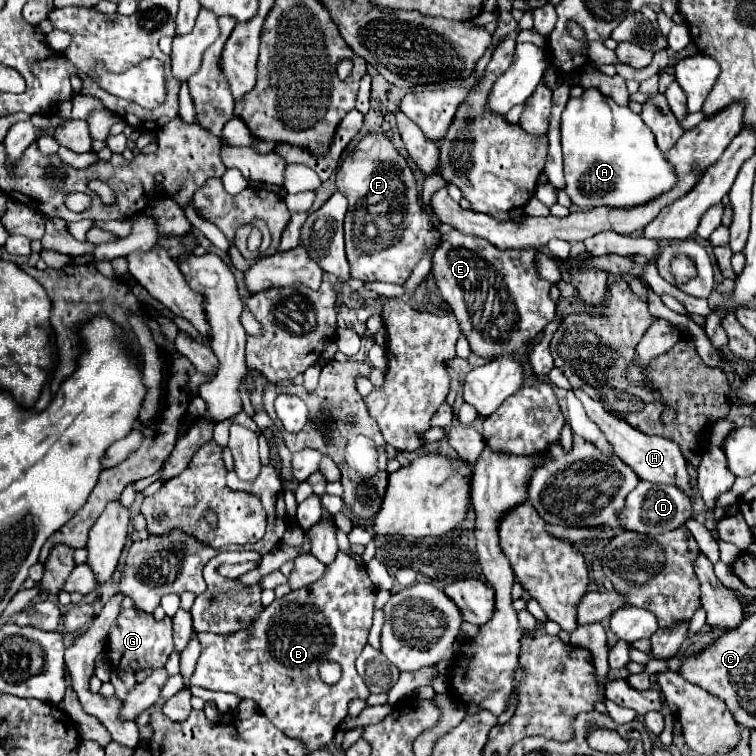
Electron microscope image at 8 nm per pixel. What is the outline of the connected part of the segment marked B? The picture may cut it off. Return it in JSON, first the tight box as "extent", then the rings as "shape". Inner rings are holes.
{"extent":[190,552,376,752],"shape":[[[340,552],[318,582],[294,590],[280,600],[274,600],[268,608],[262,610],[260,618],[248,630],[240,630],[230,636],[198,634],[202,652],[196,670],[192,674],[190,686],[200,686],[214,692],[232,692],[238,694],[240,698],[250,698],[258,704],[262,714],[270,718],[270,722],[278,730],[282,730],[290,738],[302,740],[308,752],[326,748],[332,742],[338,724],[348,716],[350,700],[354,698],[366,700],[370,696],[370,690],[356,672],[354,662],[366,646],[368,630],[372,626],[374,600],[376,586],[368,578],[364,564]],[[326,660],[334,660],[342,666],[342,678],[334,686],[324,684],[318,676],[318,666]]]}

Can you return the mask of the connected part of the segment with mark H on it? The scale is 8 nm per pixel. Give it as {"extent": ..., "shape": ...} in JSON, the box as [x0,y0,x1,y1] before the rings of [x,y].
{"extent":[574,390,694,498],"shape":[[[574,390],[576,398],[582,402],[588,418],[592,422],[598,424],[598,428],[606,434],[606,440],[612,442],[614,446],[614,452],[616,456],[626,462],[642,480],[648,480],[648,482],[656,482],[656,484],[672,484],[672,486],[678,486],[688,498],[694,498],[694,492],[692,492],[692,482],[690,482],[690,474],[688,474],[688,466],[686,466],[686,460],[680,452],[680,446],[672,440],[666,440],[666,438],[660,438],[660,436],[648,436],[636,428],[632,428],[630,424],[626,424],[622,418],[616,418],[614,414],[606,412],[602,402],[596,402],[592,400],[588,394],[584,394],[582,390]]]}

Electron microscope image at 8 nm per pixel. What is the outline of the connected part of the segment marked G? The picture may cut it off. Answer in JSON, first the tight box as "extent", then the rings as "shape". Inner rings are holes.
{"extent":[108,608,172,674],"shape":[[[134,608],[120,612],[108,634],[108,662],[118,672],[136,674],[144,668],[162,668],[172,654],[172,620],[154,620],[152,614],[138,612]]]}

